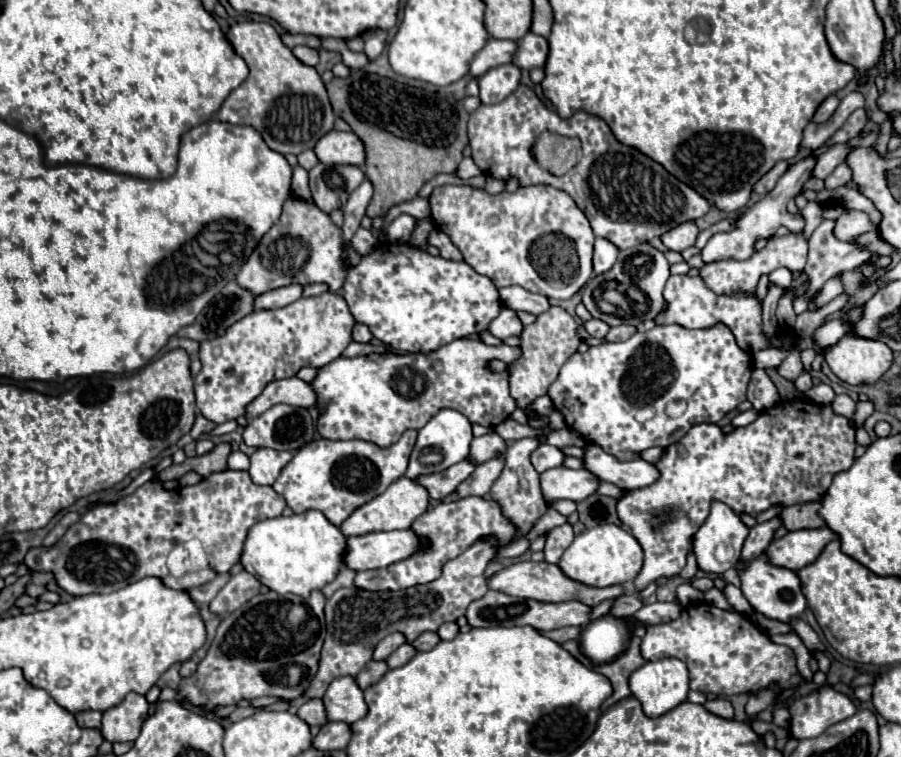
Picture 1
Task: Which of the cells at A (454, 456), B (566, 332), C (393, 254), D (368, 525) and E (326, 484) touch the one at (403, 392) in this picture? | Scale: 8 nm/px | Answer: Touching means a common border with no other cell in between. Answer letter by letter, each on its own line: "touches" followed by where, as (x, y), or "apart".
A: touches (451, 409)
B: touches (508, 389)
C: touches (438, 347)
D: apart
E: touches (369, 441)

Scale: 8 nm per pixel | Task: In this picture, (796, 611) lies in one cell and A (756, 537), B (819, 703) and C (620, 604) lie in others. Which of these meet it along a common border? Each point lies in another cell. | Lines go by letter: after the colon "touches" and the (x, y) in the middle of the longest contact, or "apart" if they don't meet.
A: touches (753, 560)
B: apart
C: apart

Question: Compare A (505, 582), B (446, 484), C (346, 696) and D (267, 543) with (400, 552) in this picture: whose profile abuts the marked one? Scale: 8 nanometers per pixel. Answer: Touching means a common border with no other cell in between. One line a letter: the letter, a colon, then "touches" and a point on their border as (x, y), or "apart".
A: apart
B: apart
C: apart
D: touches (343, 552)

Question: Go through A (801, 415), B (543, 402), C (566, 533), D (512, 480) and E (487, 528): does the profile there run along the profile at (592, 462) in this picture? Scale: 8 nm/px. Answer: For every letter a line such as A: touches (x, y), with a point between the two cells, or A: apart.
A: touches (647, 485)
B: apart
C: apart
D: apart
E: apart

